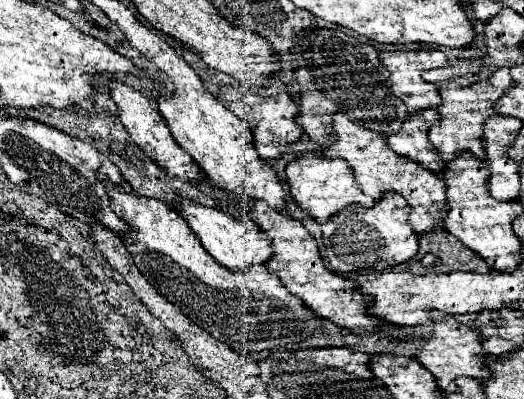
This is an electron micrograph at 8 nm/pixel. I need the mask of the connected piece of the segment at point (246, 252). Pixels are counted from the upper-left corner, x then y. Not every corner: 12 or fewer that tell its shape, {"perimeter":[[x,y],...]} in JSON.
{"perimeter":[[184,202],[178,212],[228,270],[266,264],[272,240],[252,220]]}

